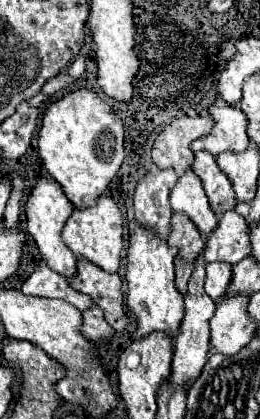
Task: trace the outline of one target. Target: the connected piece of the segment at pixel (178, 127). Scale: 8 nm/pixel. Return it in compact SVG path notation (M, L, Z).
M183 116L175 122L171 122L153 142L151 158L159 168L173 168L177 176L191 168L193 164L193 152L191 142L209 134L213 128L211 118L189 118Z

